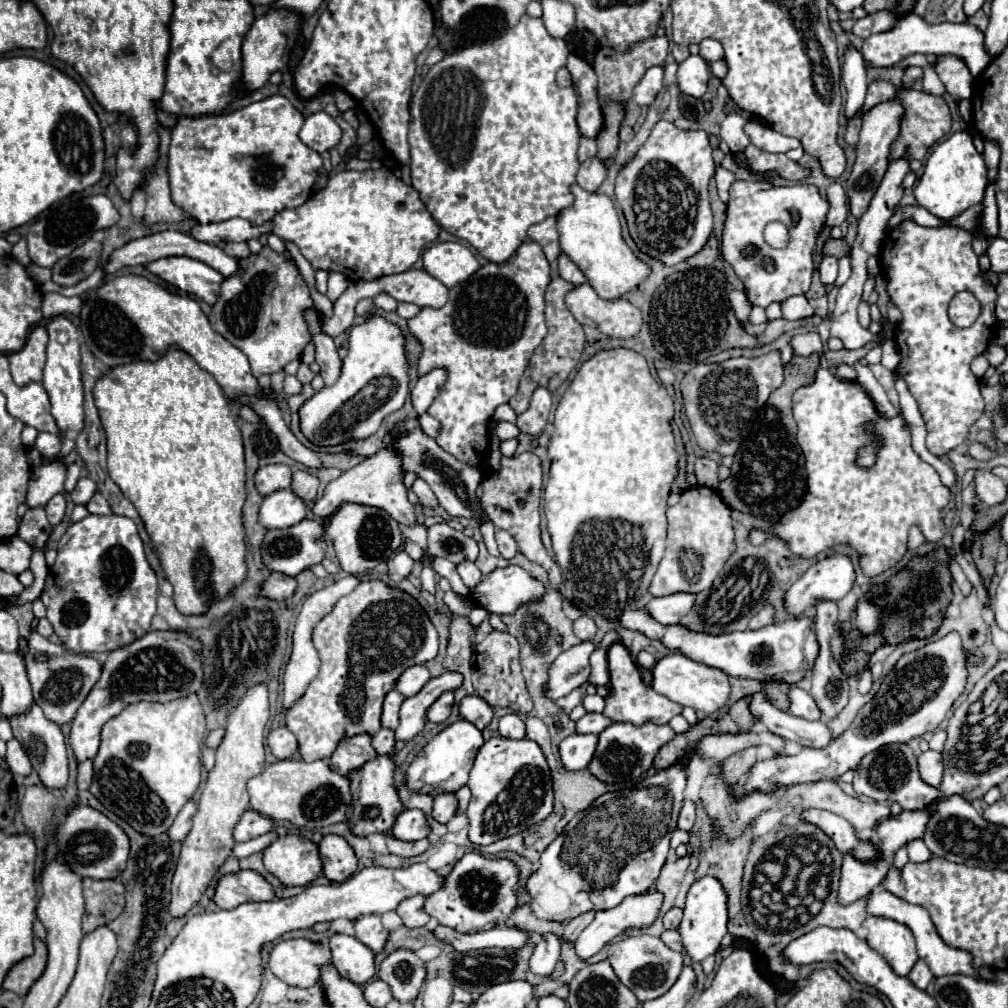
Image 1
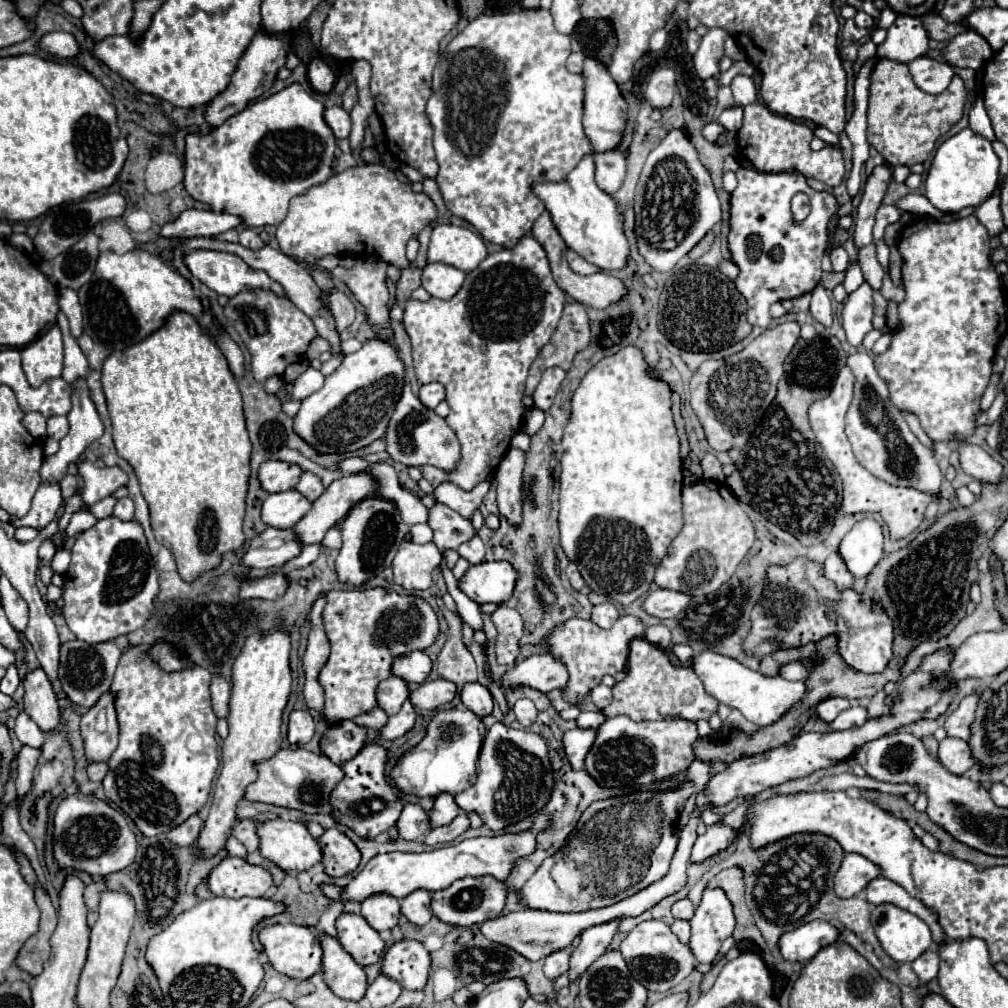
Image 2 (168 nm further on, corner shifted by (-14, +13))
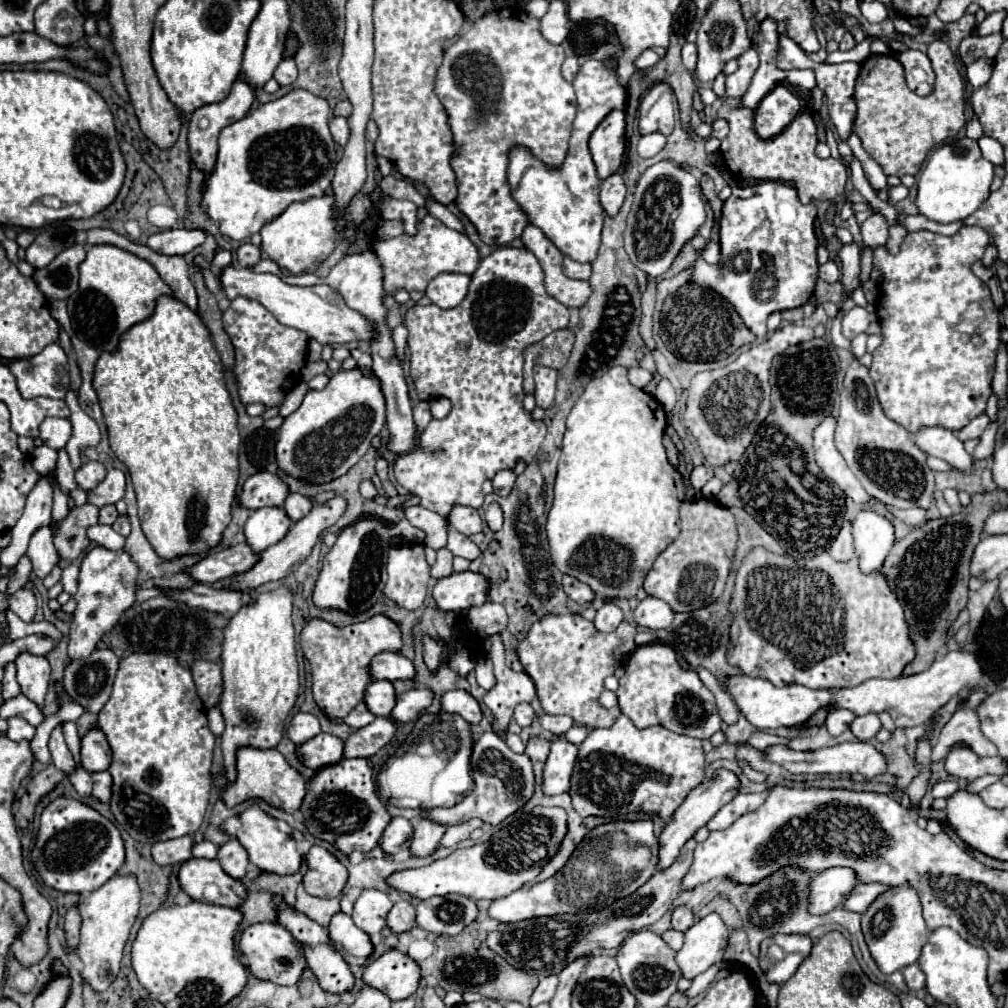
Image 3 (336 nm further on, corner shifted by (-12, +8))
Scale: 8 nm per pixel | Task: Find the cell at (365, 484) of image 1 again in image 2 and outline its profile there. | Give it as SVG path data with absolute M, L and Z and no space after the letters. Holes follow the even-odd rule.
M360 472L360 474L354 474L354 476L344 476L344 478L336 480L336 482L332 482L332 484L324 490L324 494L312 504L310 512L294 526L294 534L298 536L298 542L300 542L302 546L322 542L324 534L326 534L336 522L340 522L342 518L346 518L346 514L350 512L350 508L352 508L354 504L358 504L360 500L364 500L366 496L370 496L370 494L374 492L374 488L376 488L376 480L372 478L370 472Z

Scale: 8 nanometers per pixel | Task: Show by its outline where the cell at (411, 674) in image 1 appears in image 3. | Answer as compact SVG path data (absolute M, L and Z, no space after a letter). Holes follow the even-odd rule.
M380 653L372 659L372 679L412 681L416 677L414 663L400 653Z

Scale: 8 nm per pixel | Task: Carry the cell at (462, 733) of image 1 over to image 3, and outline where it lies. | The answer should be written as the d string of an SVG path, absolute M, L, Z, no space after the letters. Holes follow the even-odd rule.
M440 711L436 715L420 715L414 731L400 745L404 747L404 753L396 753L378 775L376 783L380 785L380 795L390 805L410 809L452 807L460 803L474 789L474 779L470 777L472 743L470 723L460 715L446 711Z

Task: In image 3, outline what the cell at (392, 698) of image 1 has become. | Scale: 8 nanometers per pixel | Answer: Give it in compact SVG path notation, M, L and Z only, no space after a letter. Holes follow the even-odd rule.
M372 681L366 689L364 703L374 715L390 715L396 705L396 691L390 681Z

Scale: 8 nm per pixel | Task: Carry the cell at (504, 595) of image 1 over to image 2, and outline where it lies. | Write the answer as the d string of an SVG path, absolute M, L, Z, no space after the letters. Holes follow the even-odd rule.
M480 562L458 580L458 588L476 604L502 604L512 596L518 572L508 562Z

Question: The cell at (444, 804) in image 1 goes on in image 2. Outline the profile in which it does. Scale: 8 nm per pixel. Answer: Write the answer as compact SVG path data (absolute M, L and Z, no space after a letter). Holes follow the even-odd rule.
M442 794L434 798L434 806L428 812L430 818L430 828L438 828L438 826L446 826L450 824L456 816L460 814L460 808L454 802L454 796L450 794Z

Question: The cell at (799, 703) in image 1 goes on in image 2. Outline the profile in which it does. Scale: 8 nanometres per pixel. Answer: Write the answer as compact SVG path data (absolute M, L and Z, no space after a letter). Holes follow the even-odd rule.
M826 698L816 706L816 714L818 714L818 718L830 722L840 712L844 712L846 708L850 708L850 700L846 700L846 698Z

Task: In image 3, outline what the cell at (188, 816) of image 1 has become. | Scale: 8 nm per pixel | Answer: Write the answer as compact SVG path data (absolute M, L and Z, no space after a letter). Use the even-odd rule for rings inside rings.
M184 835L178 839L158 841L152 845L152 857L158 865L176 865L182 861L188 861L192 855L192 835Z

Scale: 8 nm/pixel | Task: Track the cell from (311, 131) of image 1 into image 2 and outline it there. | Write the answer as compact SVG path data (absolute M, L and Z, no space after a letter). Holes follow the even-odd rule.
M340 106L326 108L324 118L326 118L326 122L332 128L336 138L348 138L348 134L350 134L350 116L344 108L340 108Z

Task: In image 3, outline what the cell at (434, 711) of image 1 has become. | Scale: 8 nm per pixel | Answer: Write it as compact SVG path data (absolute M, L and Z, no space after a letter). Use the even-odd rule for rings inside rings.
M418 687L418 689L410 689L402 695L398 695L396 707L392 709L390 717L398 723L406 723L406 721L414 721L426 707L430 707L430 703L434 701L434 693L432 689L426 687Z

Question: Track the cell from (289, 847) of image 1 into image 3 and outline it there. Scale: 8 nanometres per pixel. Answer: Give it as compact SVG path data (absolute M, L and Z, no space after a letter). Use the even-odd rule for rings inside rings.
M256 805L246 809L240 819L242 819L242 827L238 829L236 837L240 839L240 843L248 851L250 863L254 863L260 871L276 873L276 875L292 875L292 873L300 871L304 857L296 849L296 841L292 839L292 827L286 821L280 821L280 819L266 815Z

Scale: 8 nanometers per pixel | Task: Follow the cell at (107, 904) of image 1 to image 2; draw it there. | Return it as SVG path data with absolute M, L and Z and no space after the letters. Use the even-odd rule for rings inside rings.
M98 880L98 882L92 882L90 886L86 886L86 890L84 890L84 904L88 908L88 926L90 928L94 926L96 918L98 918L98 896L104 888L106 888L106 884L102 880Z

